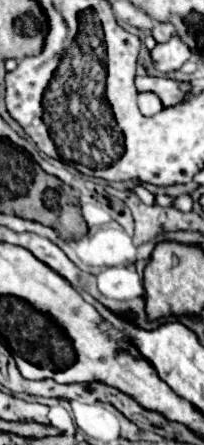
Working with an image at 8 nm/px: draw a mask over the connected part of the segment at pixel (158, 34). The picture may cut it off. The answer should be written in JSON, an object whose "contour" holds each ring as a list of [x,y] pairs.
{"contour":[[[157,22],[157,24],[155,24],[155,28],[153,28],[153,38],[155,38],[157,42],[167,42],[167,40],[173,36],[173,32],[175,32],[173,24]]]}

